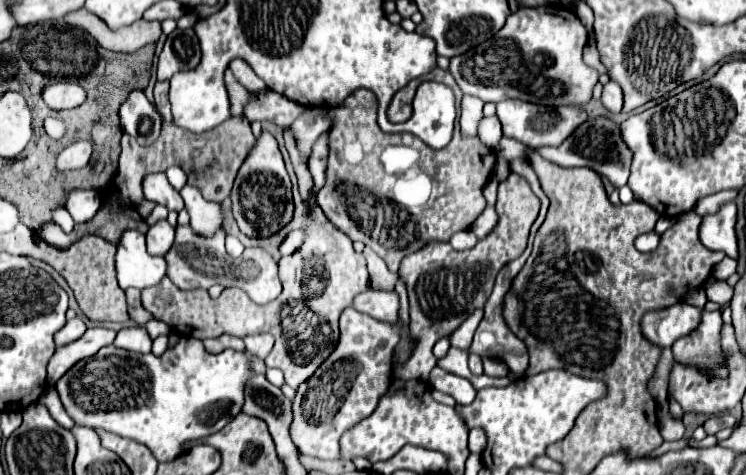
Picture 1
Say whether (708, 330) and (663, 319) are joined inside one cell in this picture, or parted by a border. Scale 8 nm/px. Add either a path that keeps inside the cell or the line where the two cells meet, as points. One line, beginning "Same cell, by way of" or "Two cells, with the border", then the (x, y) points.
Two cells, with the border (671, 348), (680, 338), (688, 337), (688, 334), (691, 334), (692, 332), (694, 332), (694, 330), (697, 330), (697, 327), (701, 324), (703, 310)

